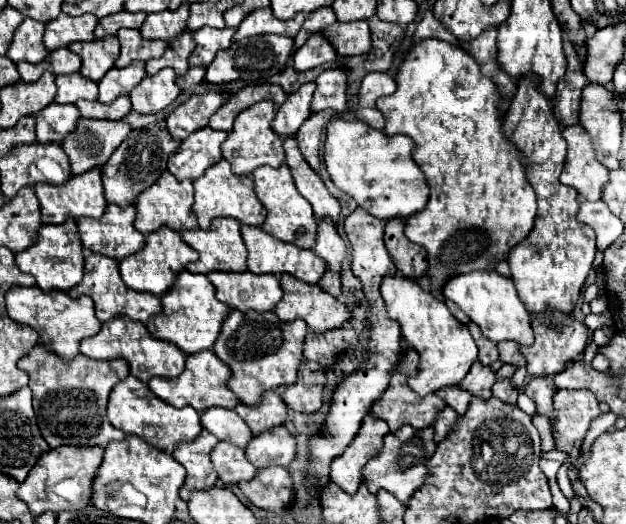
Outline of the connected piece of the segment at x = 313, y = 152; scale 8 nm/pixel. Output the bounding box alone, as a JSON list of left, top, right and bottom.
[295,112,335,174]

